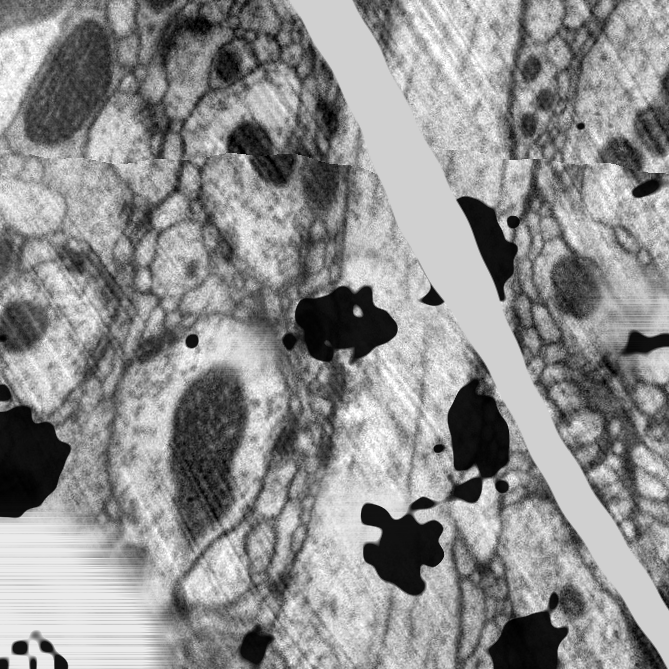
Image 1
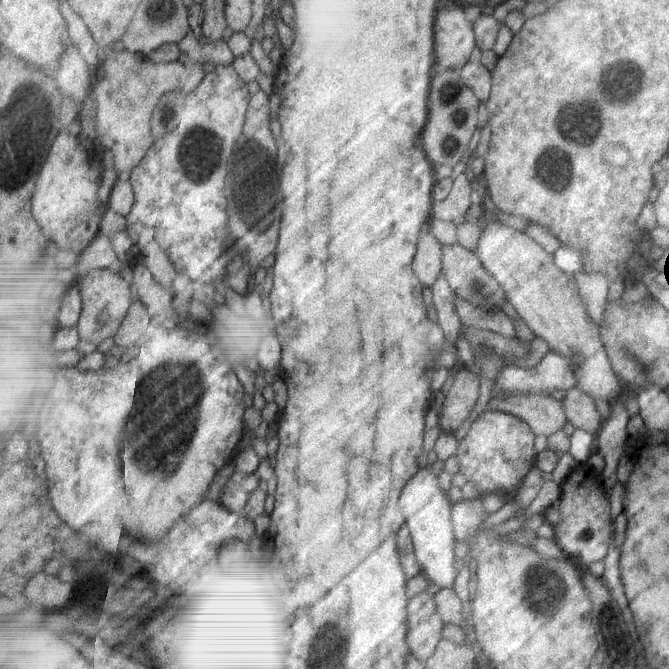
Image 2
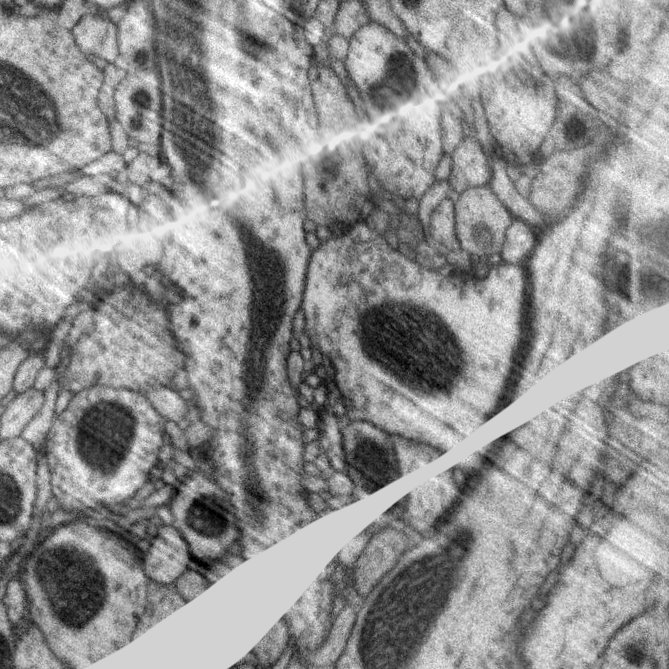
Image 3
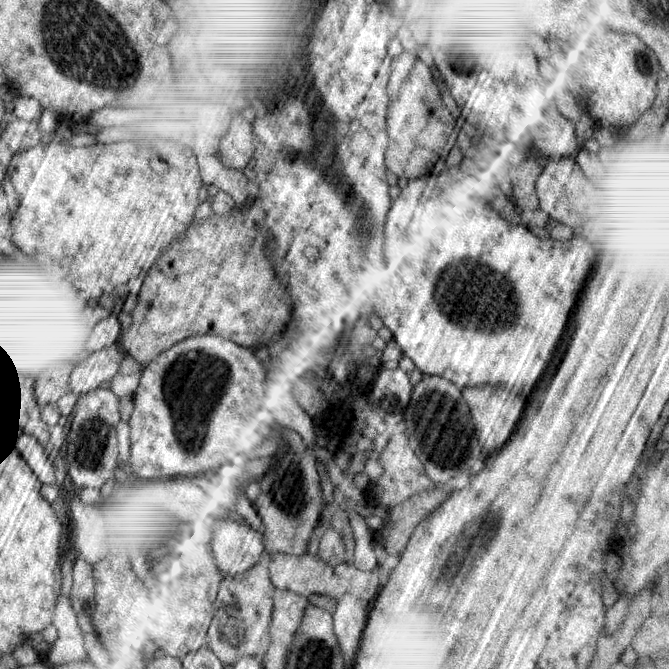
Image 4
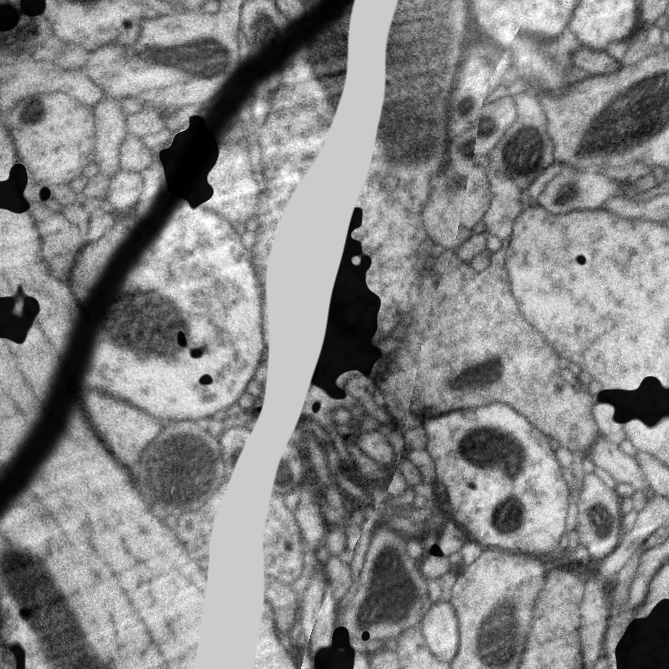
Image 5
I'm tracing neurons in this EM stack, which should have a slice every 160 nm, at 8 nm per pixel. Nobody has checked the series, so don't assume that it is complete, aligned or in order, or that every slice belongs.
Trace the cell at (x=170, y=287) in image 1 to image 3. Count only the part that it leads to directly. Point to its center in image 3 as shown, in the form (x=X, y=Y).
(x=479, y=220)

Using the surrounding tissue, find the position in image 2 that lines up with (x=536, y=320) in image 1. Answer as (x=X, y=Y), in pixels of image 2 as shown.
(x=456, y=331)

